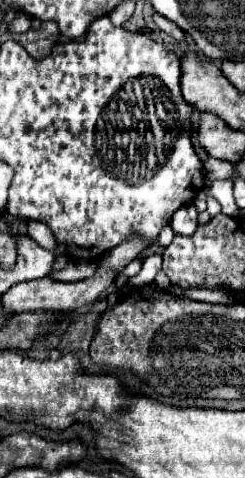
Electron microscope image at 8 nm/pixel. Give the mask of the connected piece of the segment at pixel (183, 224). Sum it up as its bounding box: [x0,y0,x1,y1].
[170,204,198,236]

